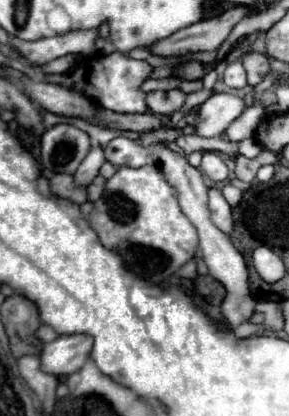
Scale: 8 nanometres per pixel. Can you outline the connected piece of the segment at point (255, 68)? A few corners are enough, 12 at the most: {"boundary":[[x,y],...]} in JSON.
{"boundary":[[249,52],[243,56],[247,82],[257,86],[269,74],[269,58]]}

